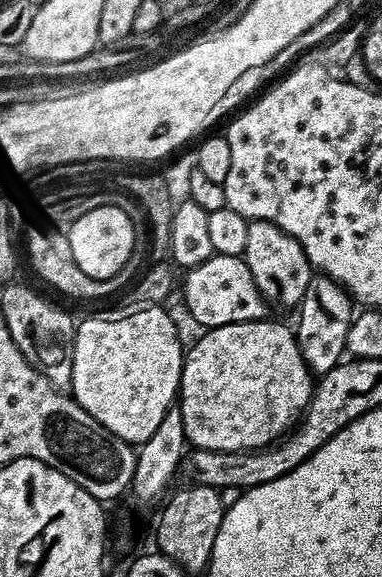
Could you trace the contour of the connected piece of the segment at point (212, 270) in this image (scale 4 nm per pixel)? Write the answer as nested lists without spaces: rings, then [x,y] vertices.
[[[214,254],[208,261],[189,268],[185,275],[186,280],[180,283],[181,302],[205,329],[267,318],[267,301],[260,293],[256,281],[252,281],[252,273],[243,256]]]

